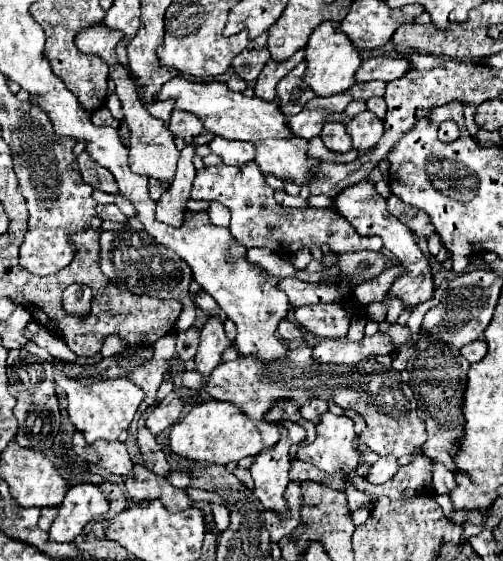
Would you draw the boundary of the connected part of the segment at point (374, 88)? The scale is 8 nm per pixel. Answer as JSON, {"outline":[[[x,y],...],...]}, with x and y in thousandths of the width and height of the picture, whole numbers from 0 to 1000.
{"outline":[[[728,144],[728,148],[708,148],[692,166],[704,176],[736,176],[736,173],[759,173],[767,162],[767,148],[759,144]]]}

